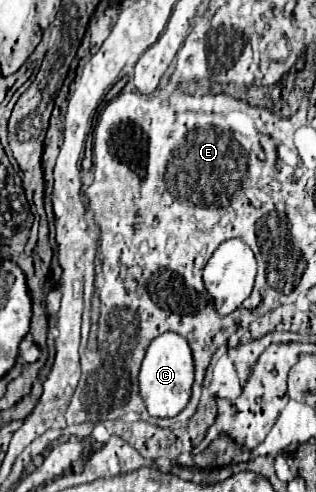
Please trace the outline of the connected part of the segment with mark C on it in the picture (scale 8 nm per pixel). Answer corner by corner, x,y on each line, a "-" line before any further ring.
165,332
157,336
147,348
147,354
143,358
141,372
139,372
139,392
147,404
149,414
157,418
177,416
191,400
191,388
195,380
193,372
195,372
195,364
193,364
189,342
175,332

